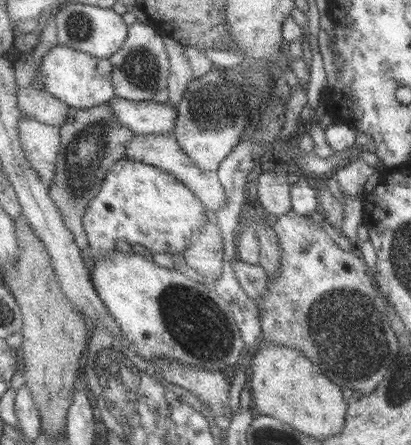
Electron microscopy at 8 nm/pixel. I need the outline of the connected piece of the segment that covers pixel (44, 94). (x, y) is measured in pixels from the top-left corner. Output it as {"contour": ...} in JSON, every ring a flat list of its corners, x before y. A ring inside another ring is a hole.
{"contour":[[33,85,18,89,18,106,22,112,29,113,31,118,57,127,63,126,67,121,70,105,57,99,50,91]]}

